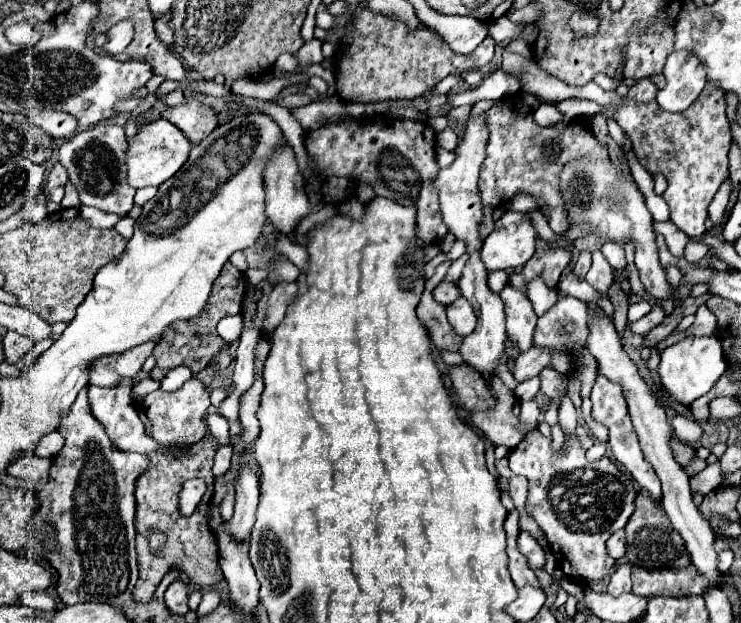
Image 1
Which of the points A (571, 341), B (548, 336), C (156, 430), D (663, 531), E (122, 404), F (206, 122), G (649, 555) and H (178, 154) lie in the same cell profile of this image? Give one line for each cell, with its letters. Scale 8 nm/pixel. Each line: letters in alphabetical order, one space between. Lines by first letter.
A B
C
D G
E
F
H

